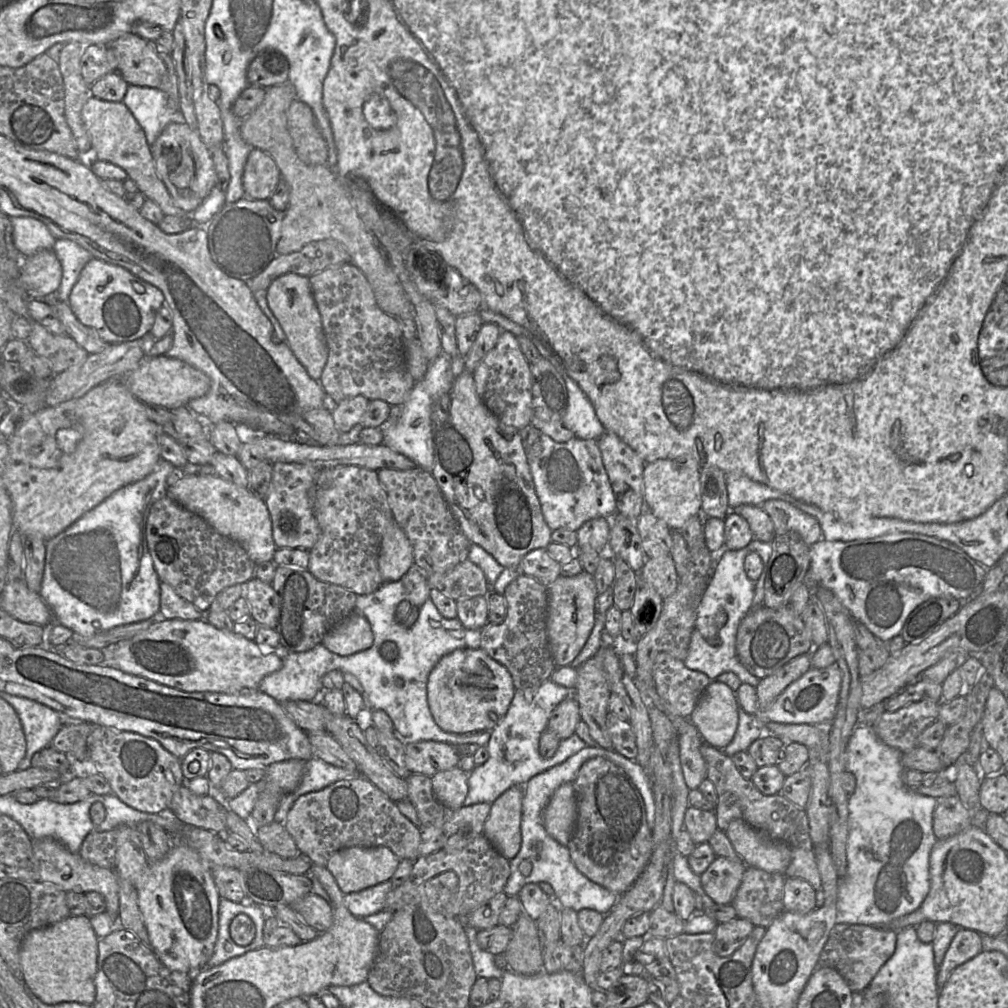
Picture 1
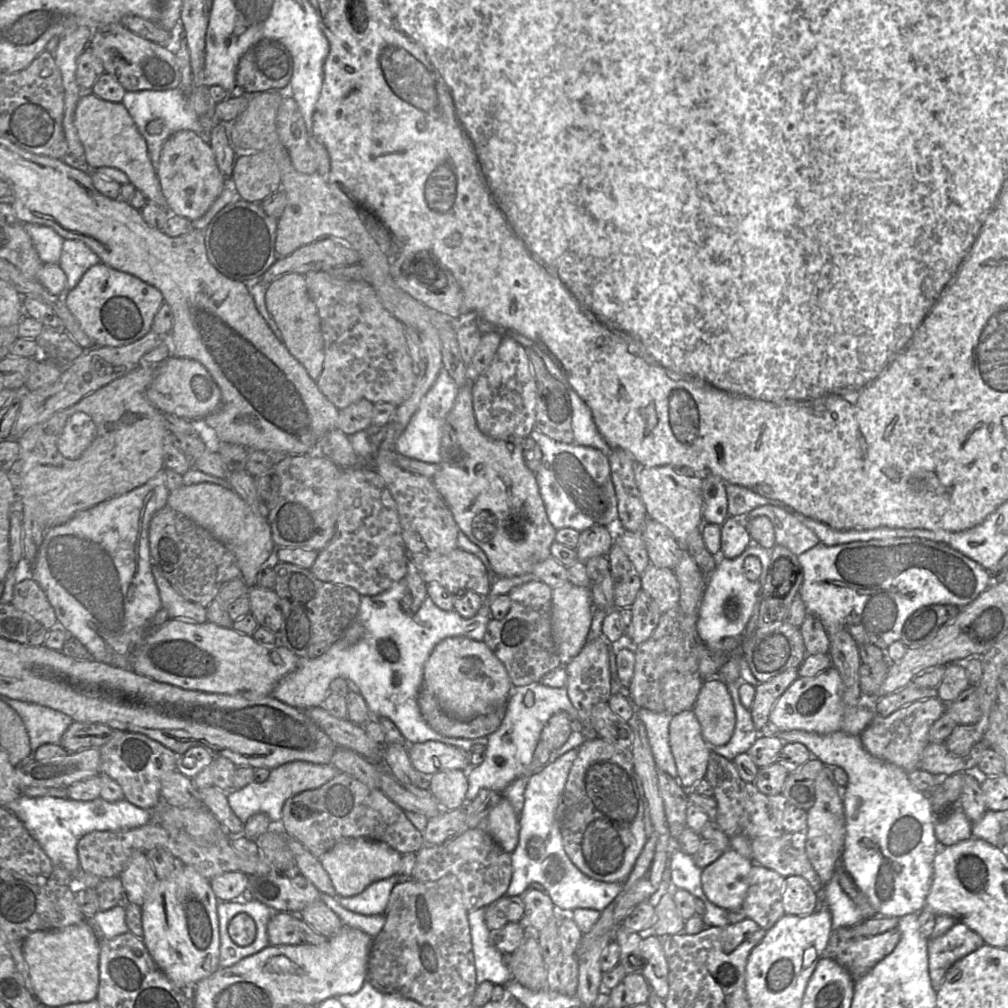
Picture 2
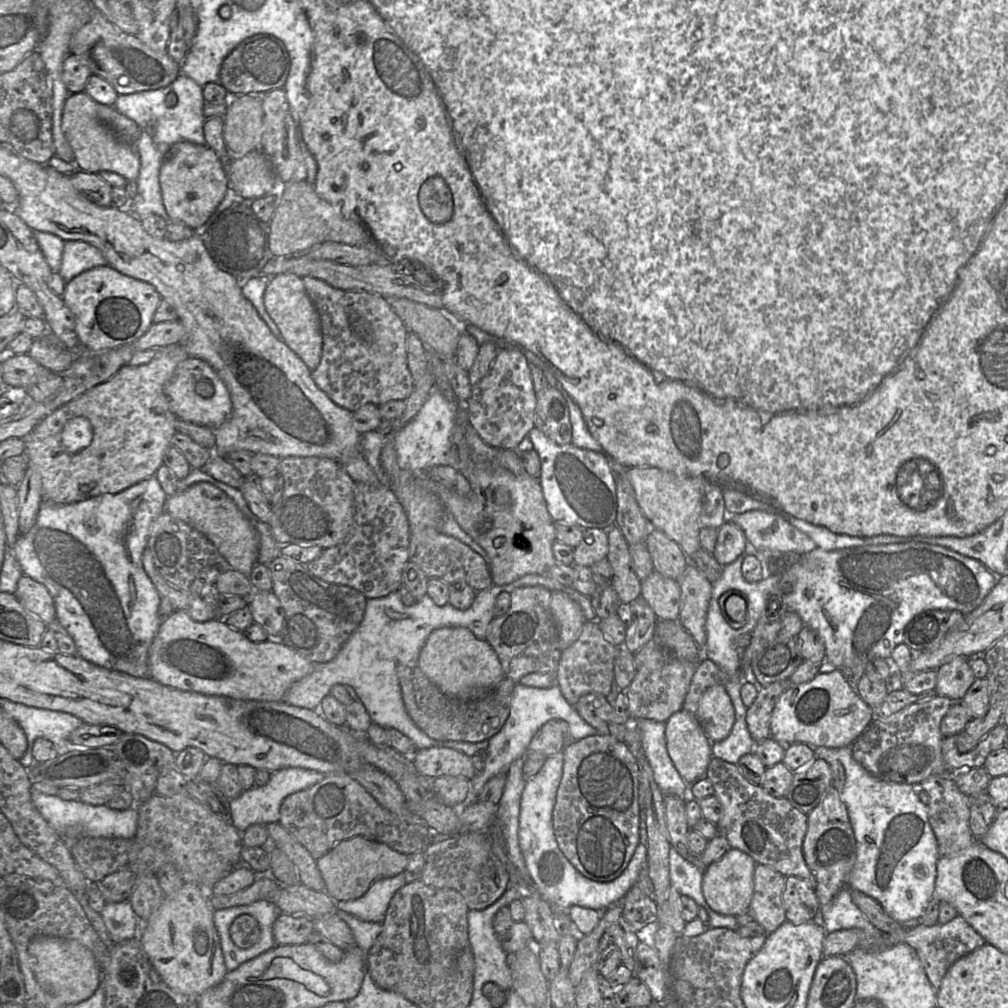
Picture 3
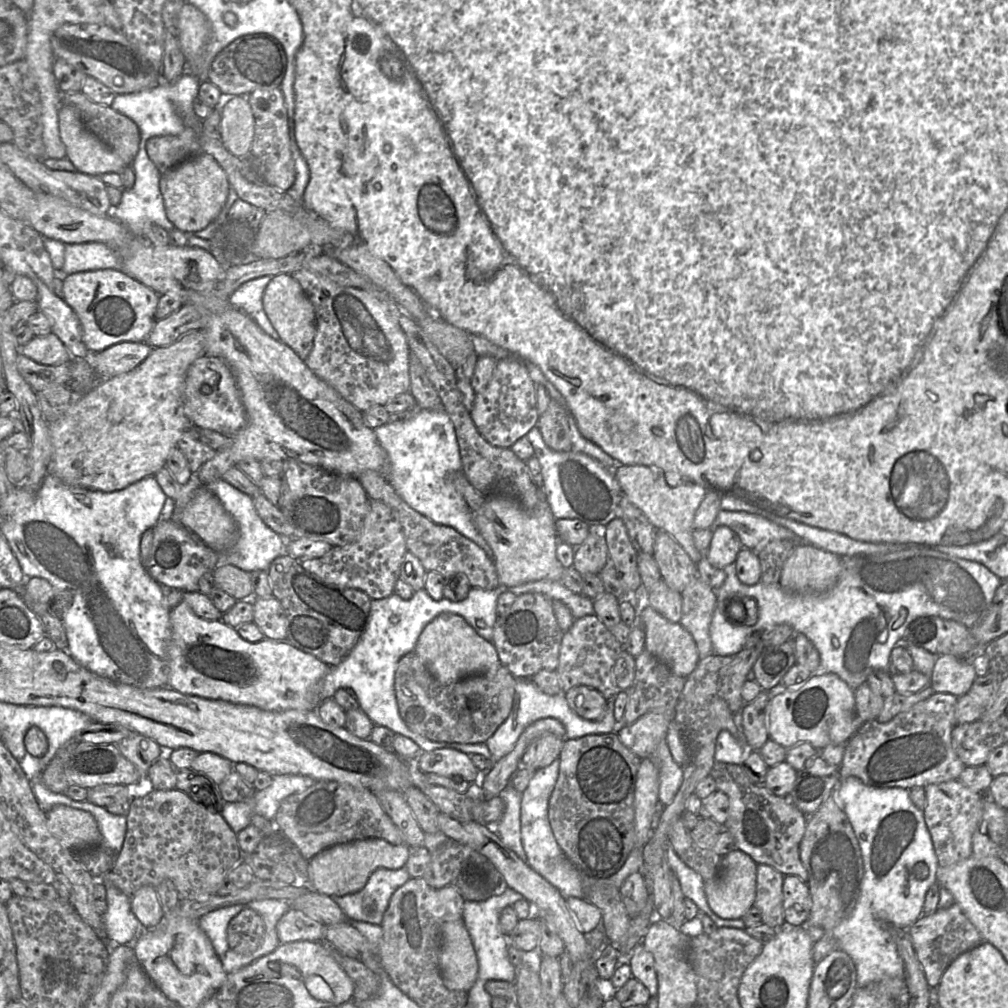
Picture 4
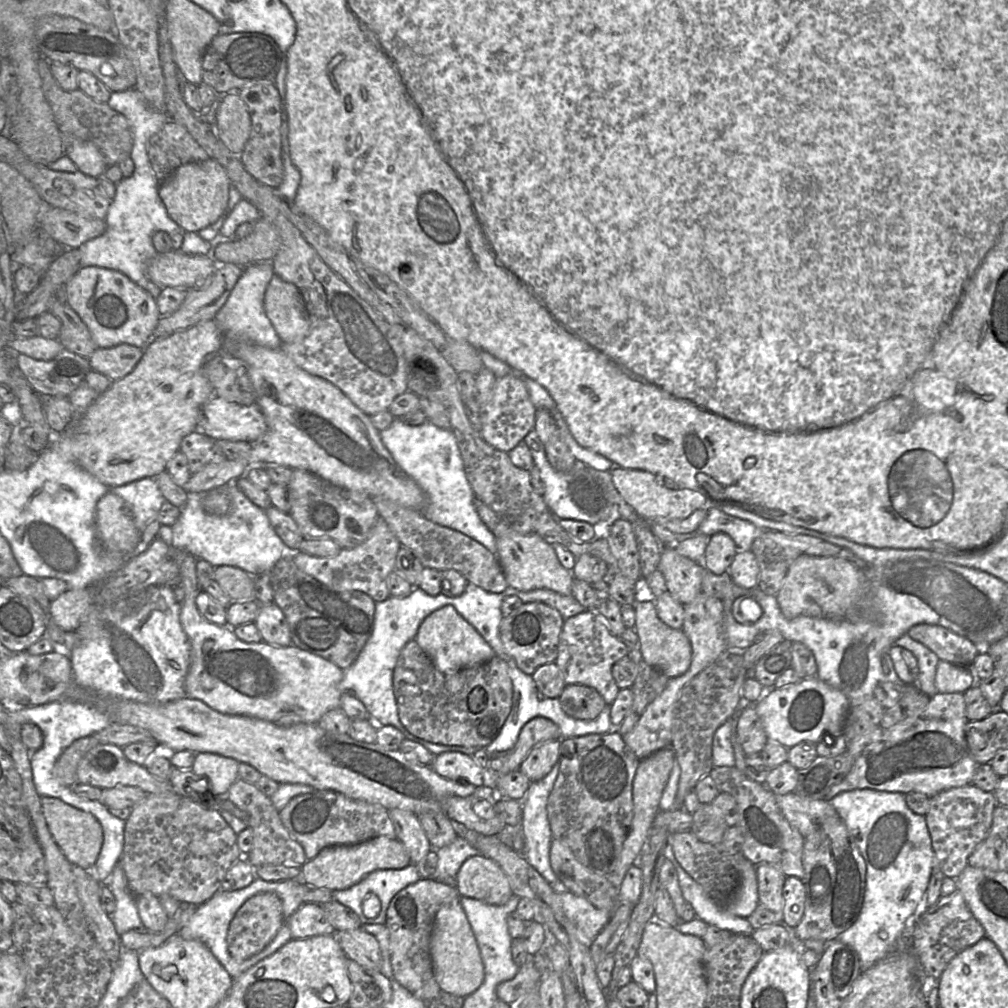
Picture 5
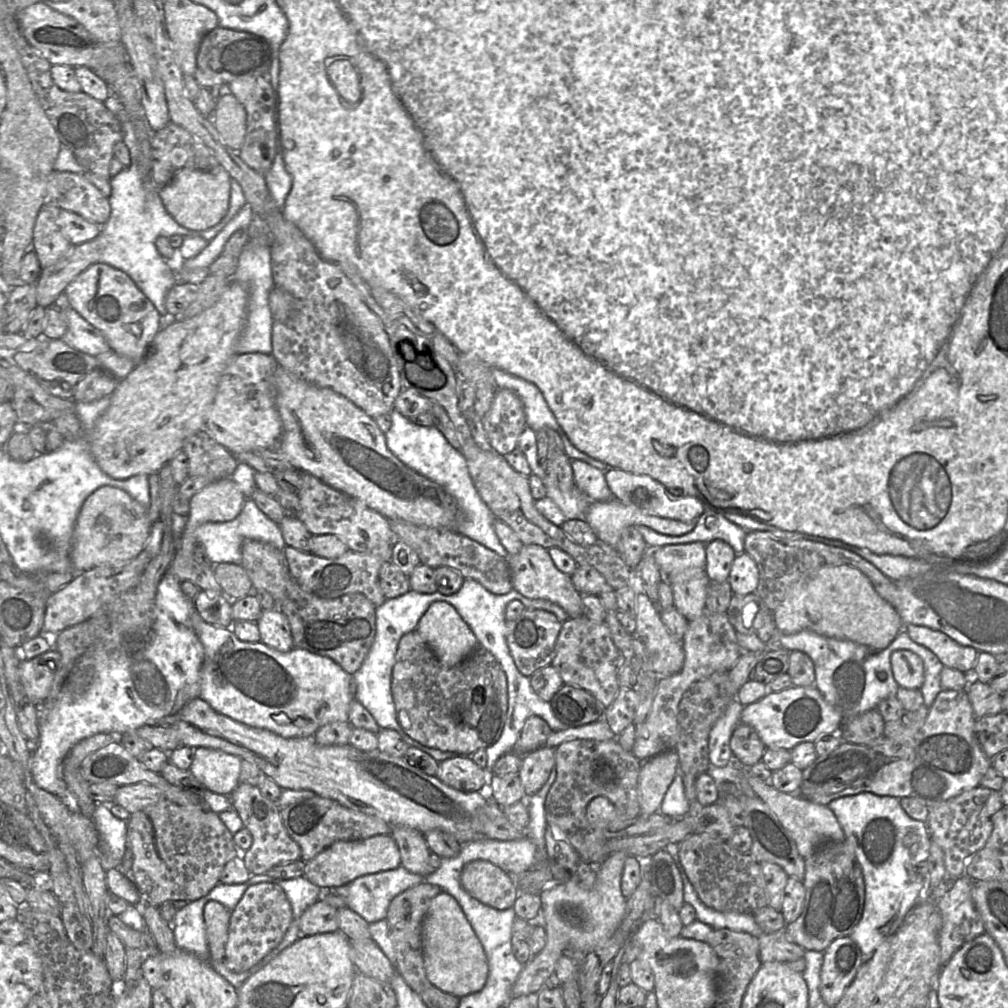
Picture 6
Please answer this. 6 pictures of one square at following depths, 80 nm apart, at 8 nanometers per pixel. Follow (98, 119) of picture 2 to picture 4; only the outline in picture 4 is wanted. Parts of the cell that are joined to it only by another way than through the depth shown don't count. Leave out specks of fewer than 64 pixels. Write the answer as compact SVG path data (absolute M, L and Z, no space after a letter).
M61 105L59 109L59 134L66 148L66 157L79 172L92 176L111 172L121 174L127 166L117 154L84 126L79 111L72 105Z

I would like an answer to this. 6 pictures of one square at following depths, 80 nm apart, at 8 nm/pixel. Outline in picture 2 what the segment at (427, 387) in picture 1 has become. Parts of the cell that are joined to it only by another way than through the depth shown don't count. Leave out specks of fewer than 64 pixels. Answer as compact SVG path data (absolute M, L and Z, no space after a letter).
M442 367L434 384L423 397L417 412L397 439L395 451L408 458L439 464L441 460L440 444L443 426L447 415L454 405L458 389L459 387L452 377Z

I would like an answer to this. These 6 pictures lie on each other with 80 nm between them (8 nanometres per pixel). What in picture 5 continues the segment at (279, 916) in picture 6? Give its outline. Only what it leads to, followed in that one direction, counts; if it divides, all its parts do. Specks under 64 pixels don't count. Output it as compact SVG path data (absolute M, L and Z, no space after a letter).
M273 892L259 893L249 898L236 912L227 933L230 955L237 959L247 959L262 951L285 924L281 899Z

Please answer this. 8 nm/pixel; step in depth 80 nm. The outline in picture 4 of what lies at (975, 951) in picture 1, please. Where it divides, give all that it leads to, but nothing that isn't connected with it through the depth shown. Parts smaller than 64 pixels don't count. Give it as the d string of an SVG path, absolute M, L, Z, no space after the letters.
M957 903L946 909L938 909L933 914L922 915L908 928L908 932L931 988L938 987L945 970L958 956L984 941Z

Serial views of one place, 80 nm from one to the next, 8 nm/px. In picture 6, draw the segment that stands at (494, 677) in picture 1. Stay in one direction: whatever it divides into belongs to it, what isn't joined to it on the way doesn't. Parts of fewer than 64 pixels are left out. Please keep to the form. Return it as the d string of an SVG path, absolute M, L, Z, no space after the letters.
M433 602L415 630L446 667L458 665L479 647L471 628L447 602Z

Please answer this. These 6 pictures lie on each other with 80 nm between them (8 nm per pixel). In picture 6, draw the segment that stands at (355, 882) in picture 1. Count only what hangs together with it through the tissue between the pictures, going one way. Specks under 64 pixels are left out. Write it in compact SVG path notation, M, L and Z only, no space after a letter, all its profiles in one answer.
M375 835L362 840L339 841L306 862L304 876L321 889L328 890L346 885L358 877L401 866L397 843L391 836Z

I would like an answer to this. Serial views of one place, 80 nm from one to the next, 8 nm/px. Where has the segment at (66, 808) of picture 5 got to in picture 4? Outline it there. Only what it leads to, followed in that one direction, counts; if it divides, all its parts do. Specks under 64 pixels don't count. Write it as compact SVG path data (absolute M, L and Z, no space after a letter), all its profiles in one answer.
M56 805L46 812L46 825L61 846L75 854L101 843L95 818L84 810Z

